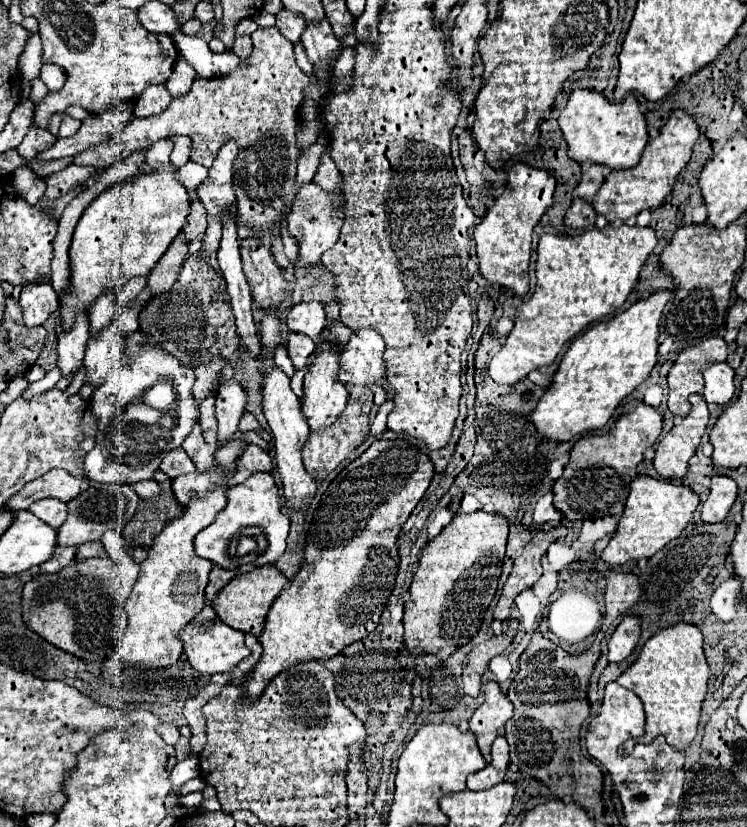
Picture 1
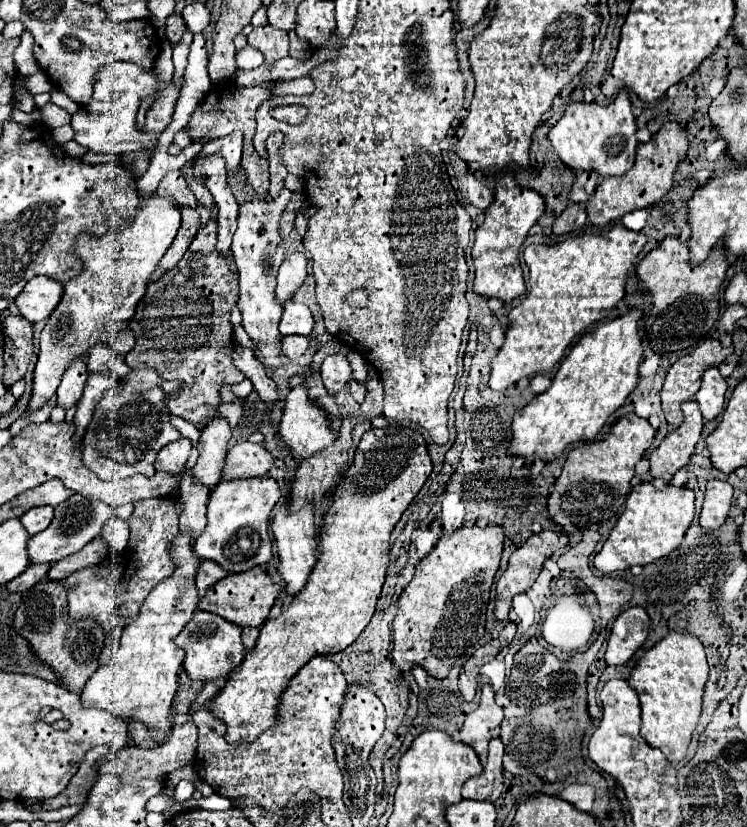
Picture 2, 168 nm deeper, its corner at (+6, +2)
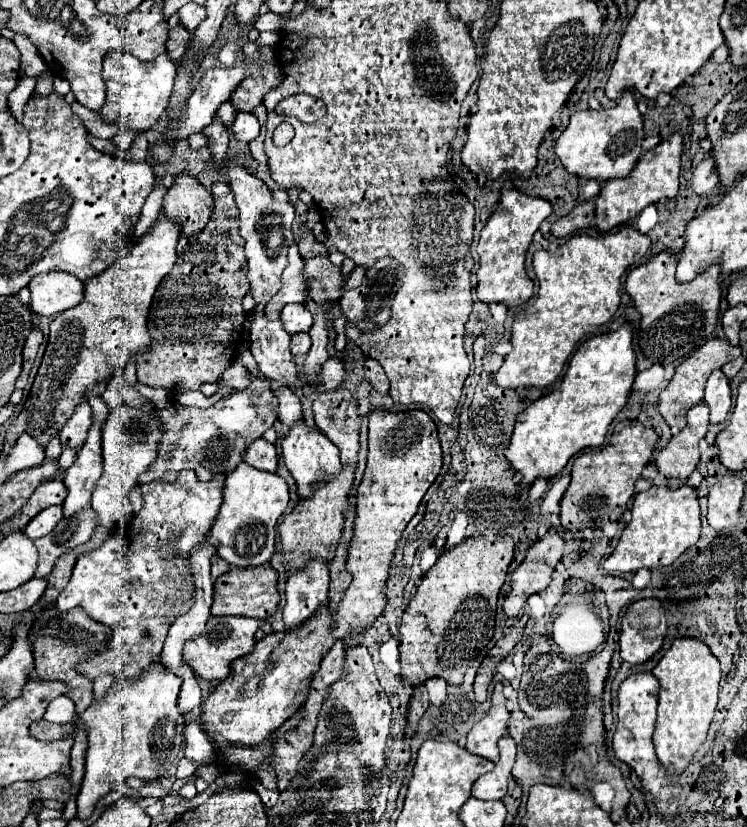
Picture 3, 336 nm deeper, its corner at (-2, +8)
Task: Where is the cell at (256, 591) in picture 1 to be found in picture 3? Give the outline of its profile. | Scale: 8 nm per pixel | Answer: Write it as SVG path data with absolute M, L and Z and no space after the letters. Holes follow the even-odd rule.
M265 564L255 568L231 568L225 576L215 580L215 600L211 606L213 616L247 616L257 620L267 620L275 614L279 604L279 590L277 590L277 572Z

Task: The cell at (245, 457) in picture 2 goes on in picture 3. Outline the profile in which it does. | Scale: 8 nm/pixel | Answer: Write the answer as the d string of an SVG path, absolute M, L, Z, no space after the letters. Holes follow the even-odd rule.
M257 438L245 452L243 458L247 464L251 464L257 470L267 470L267 472L275 472L277 468L277 450L273 444L269 444L263 438Z

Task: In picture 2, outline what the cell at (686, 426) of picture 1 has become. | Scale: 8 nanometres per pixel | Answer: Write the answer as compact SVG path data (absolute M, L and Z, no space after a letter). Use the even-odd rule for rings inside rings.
M695 400L683 402L681 410L685 416L683 424L669 432L667 438L649 456L653 478L661 478L665 482L669 482L673 474L689 462L703 428L703 416Z

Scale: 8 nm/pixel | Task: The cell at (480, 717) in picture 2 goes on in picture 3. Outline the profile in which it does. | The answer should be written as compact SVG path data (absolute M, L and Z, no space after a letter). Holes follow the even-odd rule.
M495 684L493 688L493 704L489 712L469 730L467 734L467 750L471 754L483 756L491 762L499 760L497 740L503 736L507 728L509 712L505 708L505 696L503 696L503 684Z

